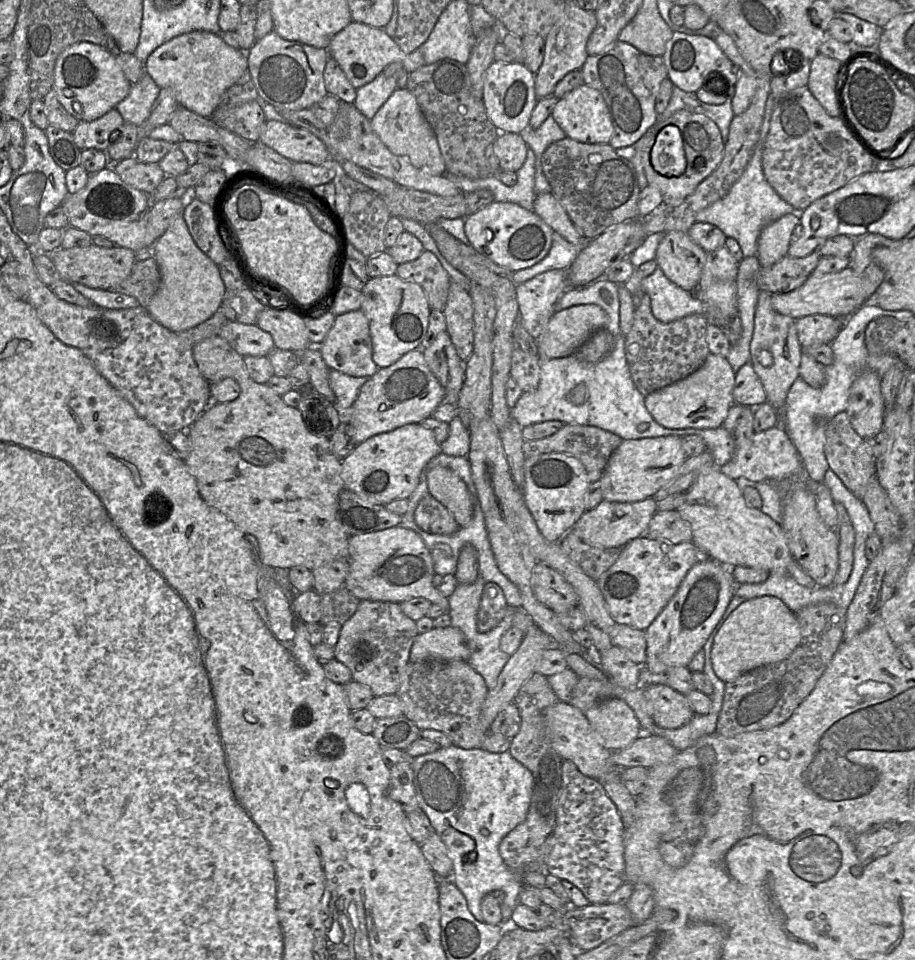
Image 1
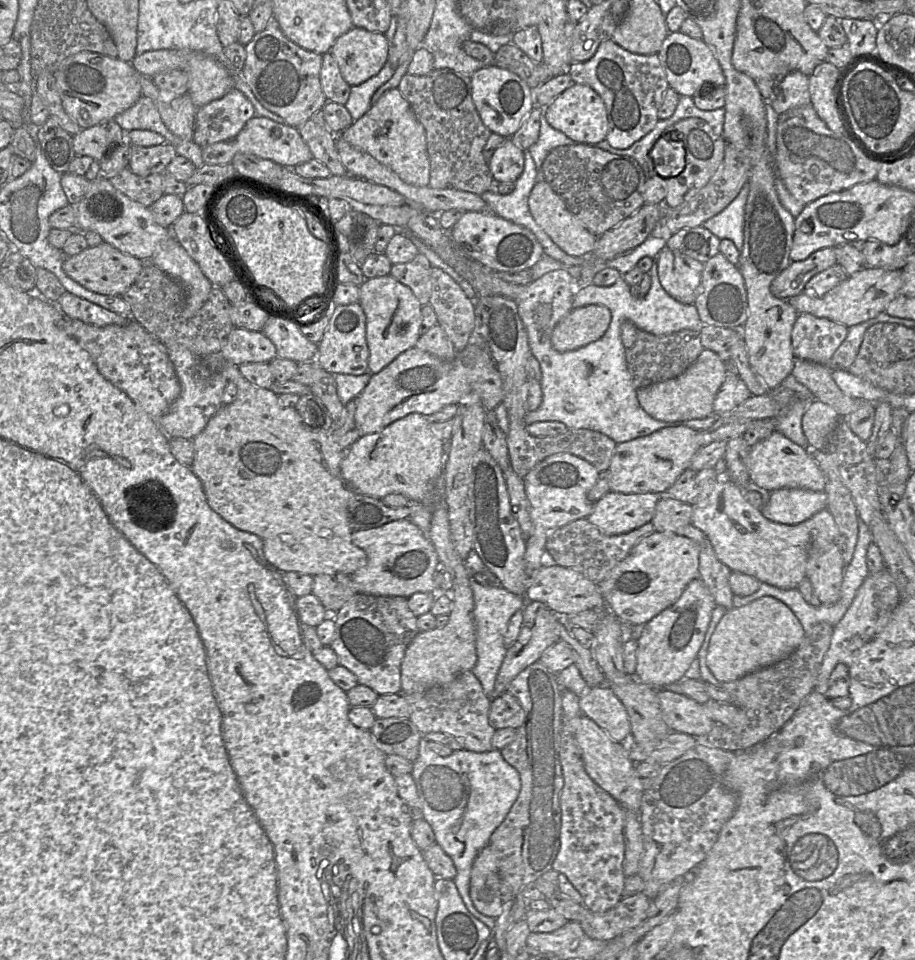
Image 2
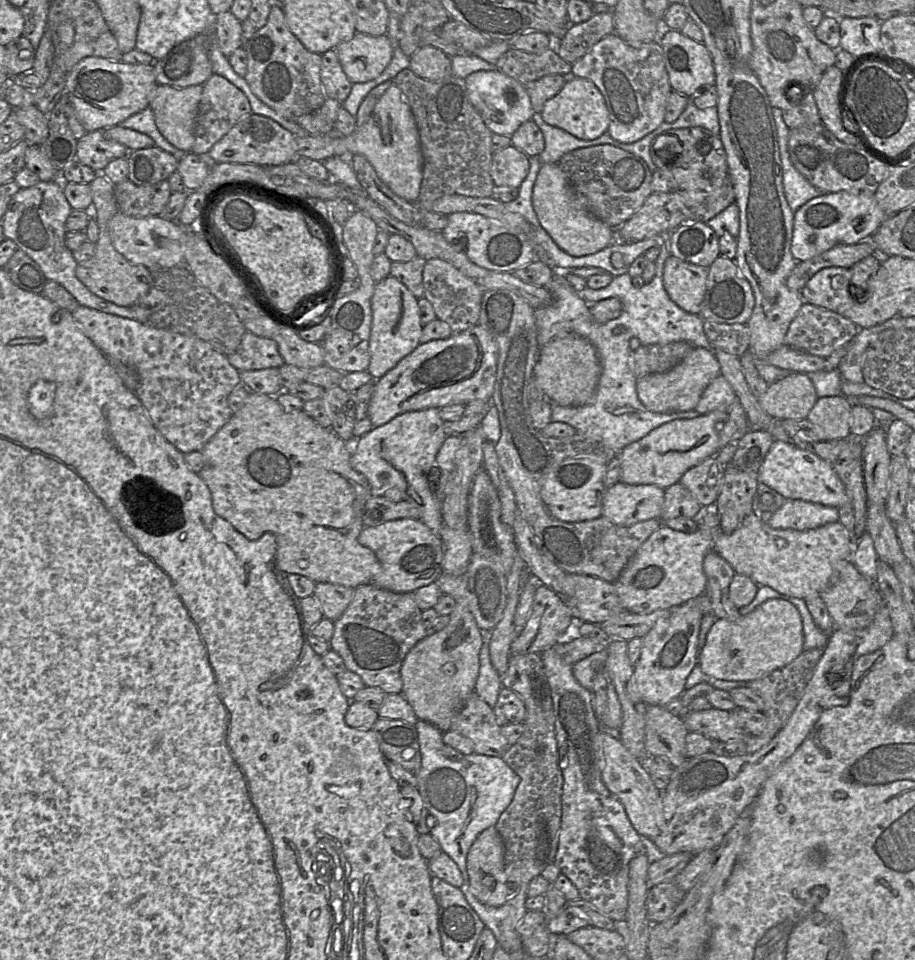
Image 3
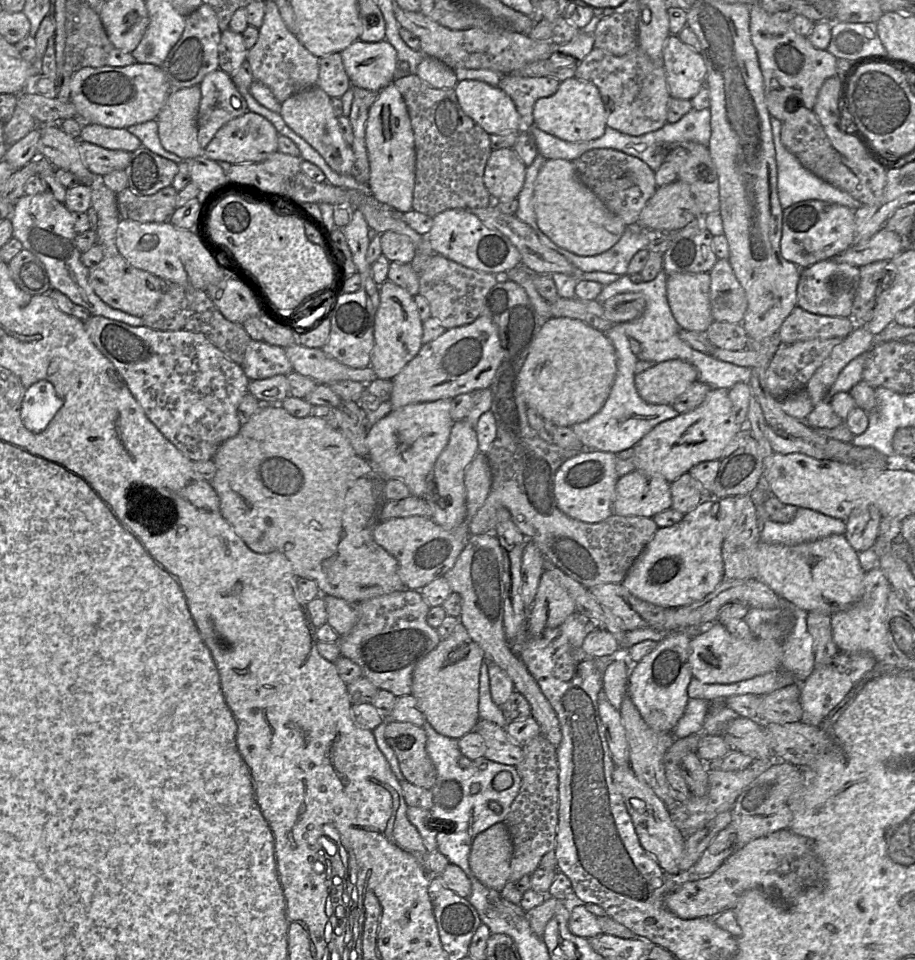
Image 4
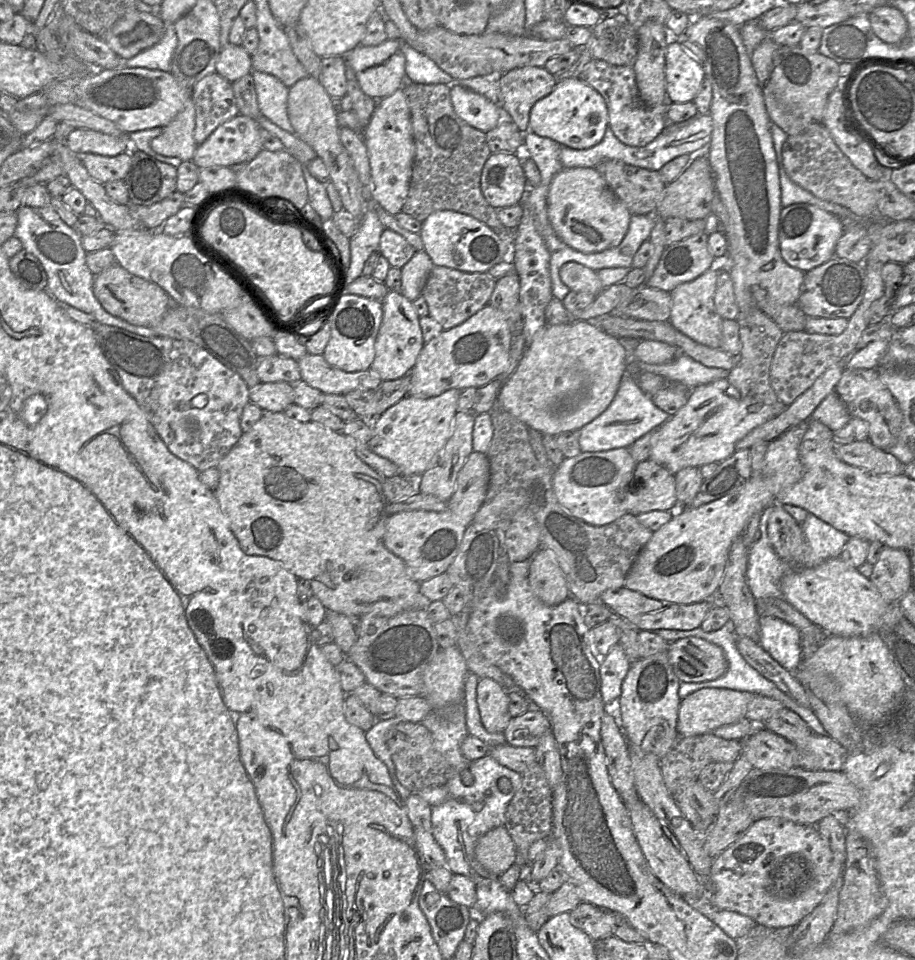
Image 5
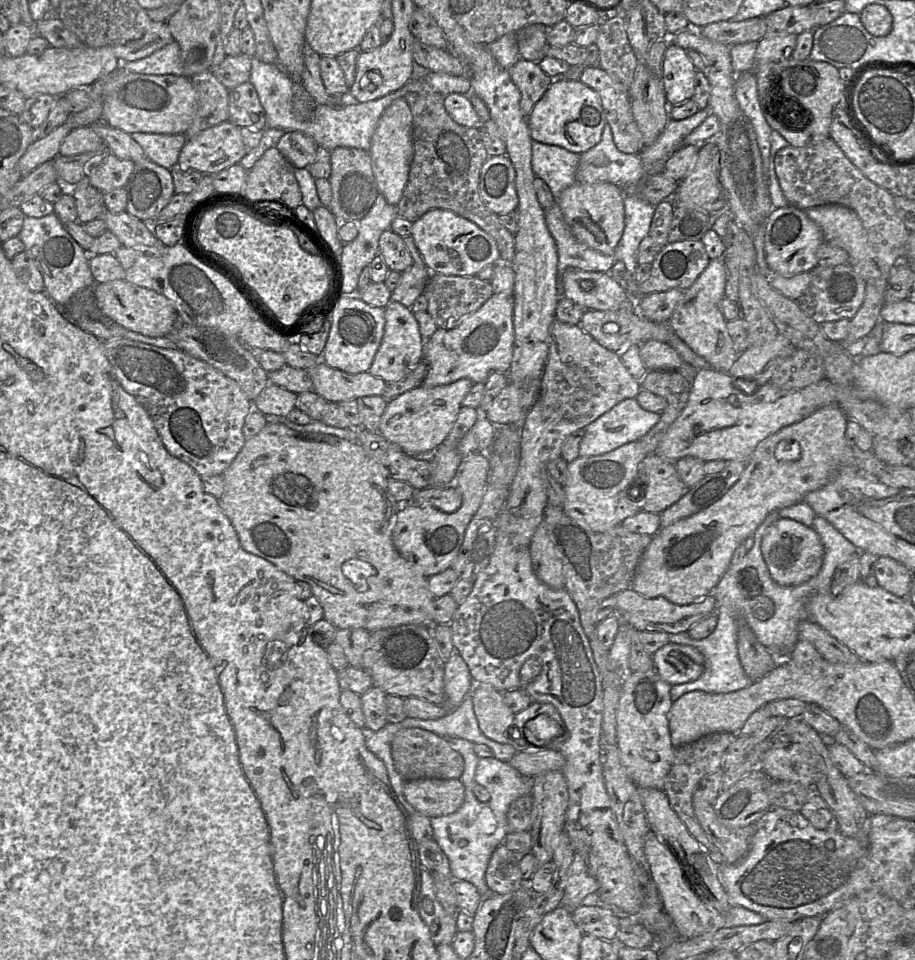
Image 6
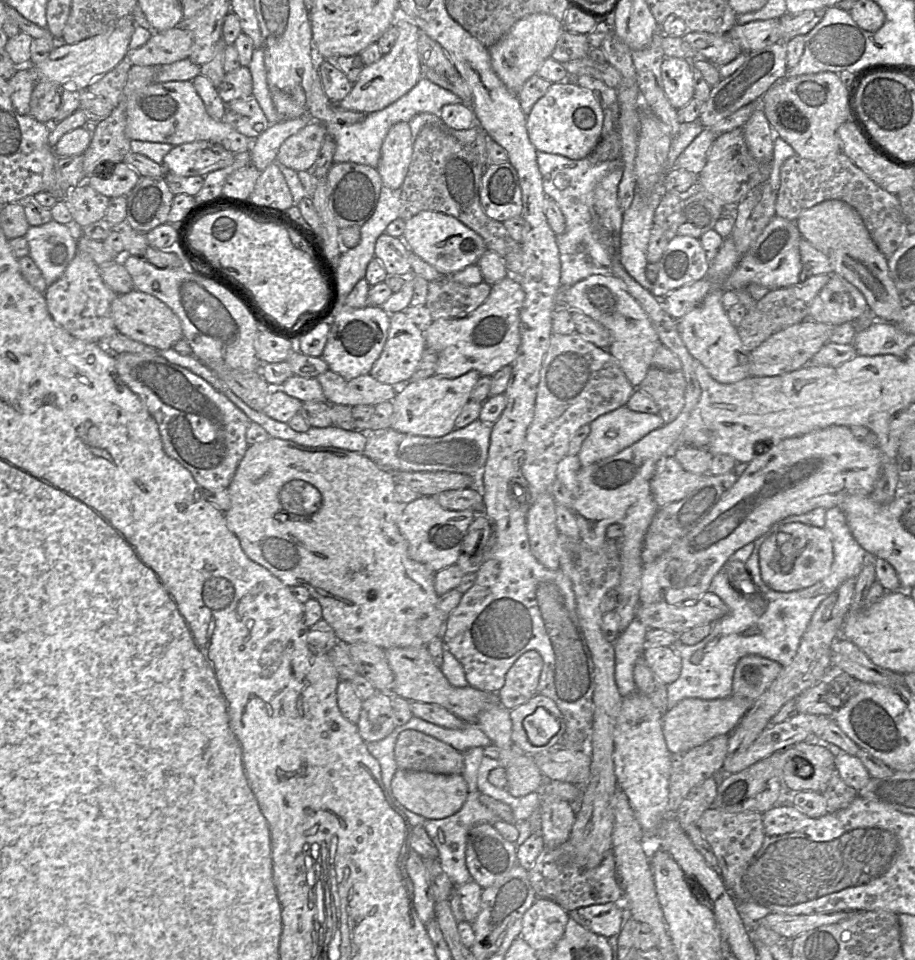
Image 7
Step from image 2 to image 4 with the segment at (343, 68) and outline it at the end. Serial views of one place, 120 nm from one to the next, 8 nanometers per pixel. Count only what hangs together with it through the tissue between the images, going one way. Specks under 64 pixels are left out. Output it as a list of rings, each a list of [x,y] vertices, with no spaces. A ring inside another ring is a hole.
[[[358,39],[340,54],[352,86],[380,92],[395,80],[399,60],[395,48],[385,39],[380,42],[363,42]]]

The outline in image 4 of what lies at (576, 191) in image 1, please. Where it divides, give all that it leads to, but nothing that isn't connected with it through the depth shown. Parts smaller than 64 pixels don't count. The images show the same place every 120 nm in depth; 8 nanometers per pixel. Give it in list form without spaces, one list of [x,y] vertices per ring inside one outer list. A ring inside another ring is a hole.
[[[595,148],[571,161],[586,185],[626,226],[638,225],[641,211],[658,186],[655,172],[642,160],[612,148]]]

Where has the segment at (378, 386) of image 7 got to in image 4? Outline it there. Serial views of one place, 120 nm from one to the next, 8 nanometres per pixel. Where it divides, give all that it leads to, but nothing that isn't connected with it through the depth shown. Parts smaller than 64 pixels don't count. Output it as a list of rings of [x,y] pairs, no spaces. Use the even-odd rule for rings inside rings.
[[[296,341],[285,348],[285,352],[293,371],[313,379],[318,384],[329,385],[342,380],[367,384],[376,378],[370,366],[350,368],[325,354],[322,348],[308,348]]]

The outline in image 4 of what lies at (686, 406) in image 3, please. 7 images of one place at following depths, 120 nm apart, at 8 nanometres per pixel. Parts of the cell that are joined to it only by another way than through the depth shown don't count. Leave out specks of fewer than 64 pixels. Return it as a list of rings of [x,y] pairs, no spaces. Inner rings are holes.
[[[674,359],[655,364],[635,375],[634,383],[645,402],[672,405],[697,378],[697,370],[692,364]]]

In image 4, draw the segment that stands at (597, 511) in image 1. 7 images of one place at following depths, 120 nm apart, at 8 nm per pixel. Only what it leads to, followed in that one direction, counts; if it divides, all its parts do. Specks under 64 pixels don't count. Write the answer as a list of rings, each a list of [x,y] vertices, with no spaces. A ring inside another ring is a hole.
[[[634,470],[619,477],[613,514],[652,518],[672,506],[671,483],[658,475]]]

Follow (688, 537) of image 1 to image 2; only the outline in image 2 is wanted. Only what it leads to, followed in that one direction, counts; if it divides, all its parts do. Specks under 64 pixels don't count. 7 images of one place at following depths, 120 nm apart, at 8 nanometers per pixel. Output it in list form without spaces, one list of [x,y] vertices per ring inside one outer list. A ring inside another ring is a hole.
[[[665,494],[660,496],[651,521],[654,531],[680,534],[680,529],[691,523],[693,506]]]

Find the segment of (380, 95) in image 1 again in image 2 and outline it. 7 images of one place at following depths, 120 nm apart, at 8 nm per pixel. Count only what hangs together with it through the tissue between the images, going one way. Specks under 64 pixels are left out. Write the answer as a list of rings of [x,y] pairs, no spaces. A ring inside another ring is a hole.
[[[387,61],[378,74],[363,82],[351,86],[351,93],[348,101],[344,104],[354,121],[360,119],[372,106],[371,99],[376,90],[394,75],[390,63]]]

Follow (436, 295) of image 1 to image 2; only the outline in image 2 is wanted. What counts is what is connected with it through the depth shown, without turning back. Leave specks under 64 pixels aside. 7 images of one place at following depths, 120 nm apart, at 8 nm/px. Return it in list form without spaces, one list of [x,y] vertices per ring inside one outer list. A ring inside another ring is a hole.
[[[421,253],[408,263],[393,264],[390,275],[408,286],[421,305],[429,304],[431,297],[432,265]]]

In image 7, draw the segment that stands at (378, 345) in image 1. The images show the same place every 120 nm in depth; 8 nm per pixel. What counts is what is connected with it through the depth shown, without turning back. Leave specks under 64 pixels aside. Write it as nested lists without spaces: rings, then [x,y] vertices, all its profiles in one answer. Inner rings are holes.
[[[405,311],[390,314],[390,327],[384,348],[370,374],[377,381],[400,387],[410,380],[426,349],[424,333],[406,315]]]

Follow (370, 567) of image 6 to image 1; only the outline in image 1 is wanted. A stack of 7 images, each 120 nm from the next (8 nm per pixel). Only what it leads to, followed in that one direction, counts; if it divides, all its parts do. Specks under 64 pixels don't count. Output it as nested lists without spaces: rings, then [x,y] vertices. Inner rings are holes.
[[[219,335],[204,339],[193,346],[193,357],[201,375],[209,383],[217,383],[225,378],[232,378],[240,386],[240,395],[233,401],[216,403],[209,407],[199,416],[199,418],[189,427],[188,438],[190,441],[190,452],[184,460],[188,471],[195,477],[198,490],[202,499],[210,506],[223,513],[240,530],[252,534],[256,537],[259,545],[261,561],[273,569],[291,569],[303,566],[314,570],[328,562],[338,559],[349,559],[349,535],[338,518],[338,496],[344,489],[341,478],[342,460],[331,450],[330,440],[327,436],[314,433],[308,428],[301,412],[296,407],[288,406],[282,399],[282,395],[277,394],[268,387],[267,384],[255,382],[247,372],[244,364],[244,357],[236,352],[229,343]]]

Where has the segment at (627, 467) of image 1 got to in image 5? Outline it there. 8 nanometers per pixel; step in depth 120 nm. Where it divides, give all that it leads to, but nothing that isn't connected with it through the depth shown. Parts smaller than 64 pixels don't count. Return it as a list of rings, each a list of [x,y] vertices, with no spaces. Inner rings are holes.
[[[723,378],[691,389],[686,404],[666,422],[656,429],[652,439],[650,459],[666,467],[674,476],[686,467],[702,467],[709,463],[719,463],[735,451],[736,443],[754,428],[776,417],[786,406],[778,401],[767,404],[757,396],[739,397],[738,390]]]

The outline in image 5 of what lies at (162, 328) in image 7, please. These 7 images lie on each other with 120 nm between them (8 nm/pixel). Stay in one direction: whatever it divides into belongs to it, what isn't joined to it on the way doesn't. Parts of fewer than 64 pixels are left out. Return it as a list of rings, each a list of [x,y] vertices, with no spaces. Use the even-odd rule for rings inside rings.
[[[117,262],[94,275],[93,293],[108,313],[138,326],[155,326],[172,304],[170,296],[162,287],[128,272]]]

